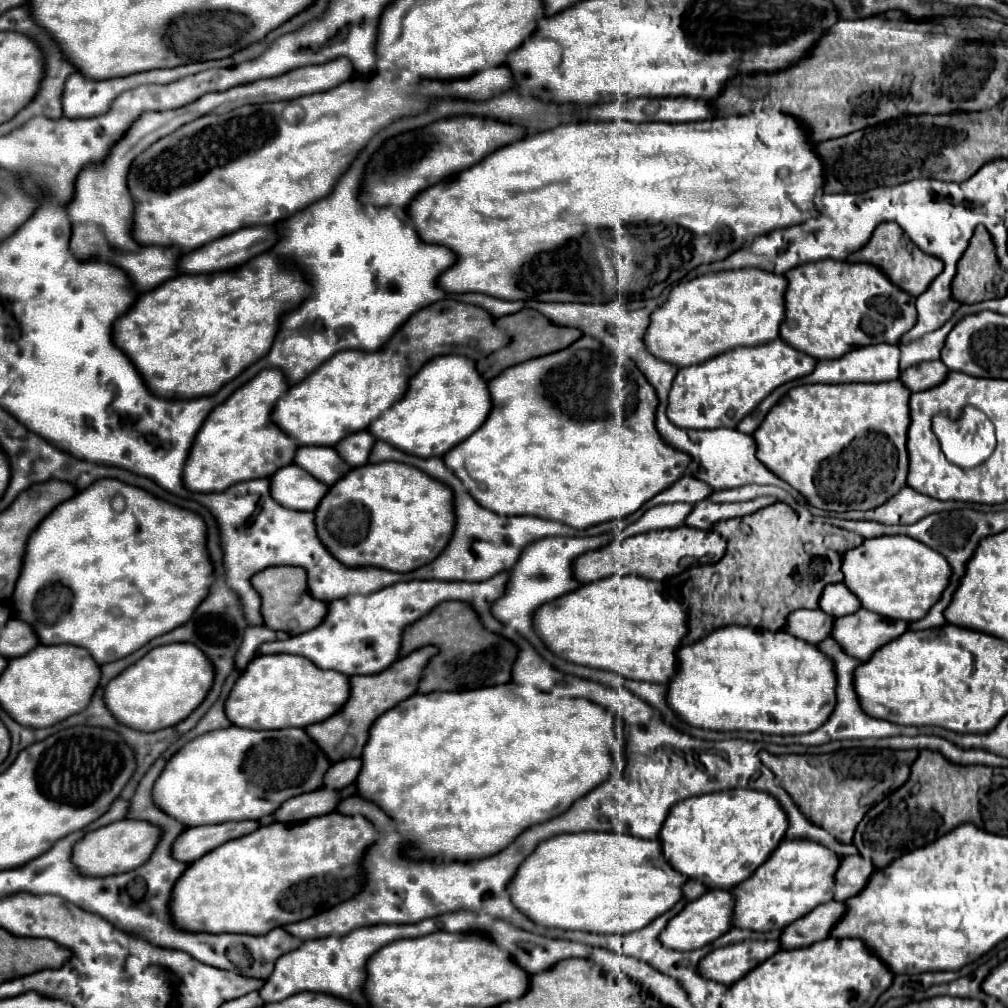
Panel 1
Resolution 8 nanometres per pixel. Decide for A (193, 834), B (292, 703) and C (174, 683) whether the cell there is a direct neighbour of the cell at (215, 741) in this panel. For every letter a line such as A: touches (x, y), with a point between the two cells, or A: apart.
A: touches (222, 823)
B: touches (268, 729)
C: apart

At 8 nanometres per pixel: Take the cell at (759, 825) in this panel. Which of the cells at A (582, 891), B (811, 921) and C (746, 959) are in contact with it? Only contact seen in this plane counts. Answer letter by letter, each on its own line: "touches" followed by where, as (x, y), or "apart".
A: touches (669, 861)
B: apart
C: apart

